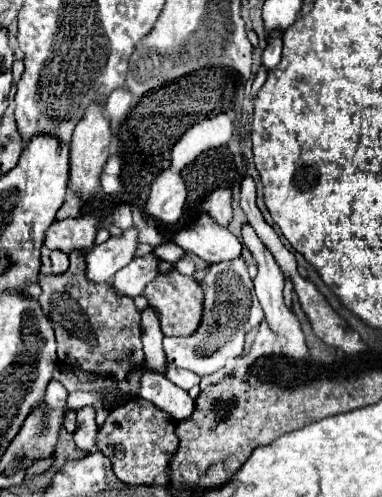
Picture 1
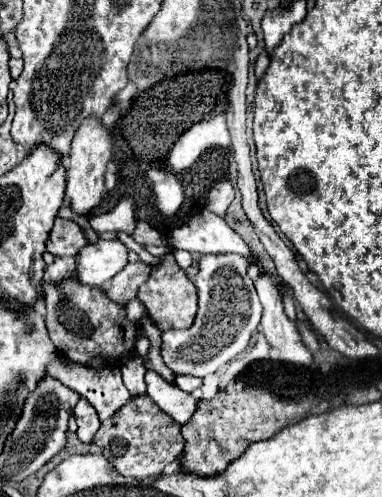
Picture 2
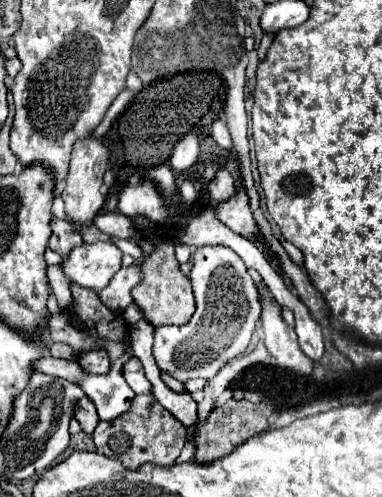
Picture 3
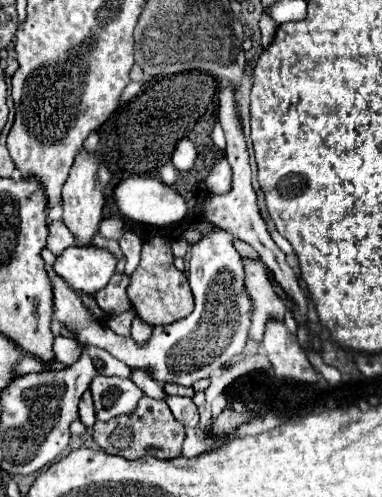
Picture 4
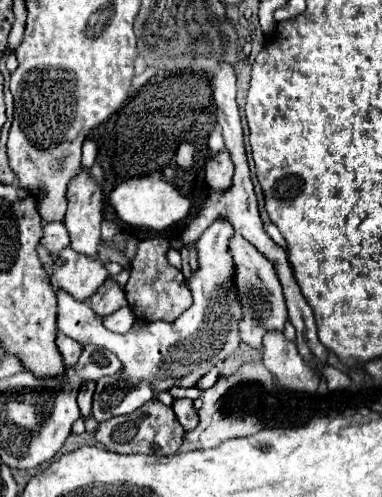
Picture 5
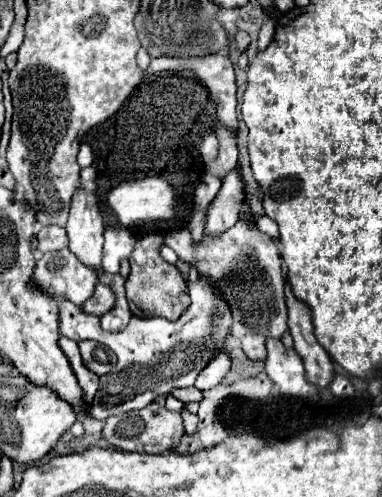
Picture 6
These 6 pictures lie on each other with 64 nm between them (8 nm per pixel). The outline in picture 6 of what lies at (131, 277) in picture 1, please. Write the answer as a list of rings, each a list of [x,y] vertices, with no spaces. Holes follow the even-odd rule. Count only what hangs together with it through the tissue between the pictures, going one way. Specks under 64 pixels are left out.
[[[98,282],[92,298],[90,298],[82,308],[84,308],[84,312],[90,312],[90,314],[94,314],[94,316],[102,316],[102,314],[106,314],[112,306],[114,306],[112,290],[110,290],[106,284],[100,284],[100,282]]]

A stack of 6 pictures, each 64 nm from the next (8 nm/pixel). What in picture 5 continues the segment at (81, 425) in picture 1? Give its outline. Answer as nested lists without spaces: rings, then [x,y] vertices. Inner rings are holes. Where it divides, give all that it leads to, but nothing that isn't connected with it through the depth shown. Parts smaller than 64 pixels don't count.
[[[88,380],[88,384],[82,384],[80,386],[80,392],[78,392],[78,406],[80,406],[80,412],[82,416],[90,416],[92,412],[92,394],[96,390],[96,380]]]

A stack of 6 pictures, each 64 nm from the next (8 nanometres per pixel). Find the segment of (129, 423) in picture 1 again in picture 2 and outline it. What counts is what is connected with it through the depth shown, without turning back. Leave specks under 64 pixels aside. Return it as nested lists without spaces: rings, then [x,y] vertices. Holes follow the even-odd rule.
[[[134,396],[124,408],[120,408],[112,418],[100,424],[100,430],[94,434],[94,444],[100,446],[100,452],[112,460],[114,468],[122,476],[130,478],[152,478],[158,476],[164,466],[174,462],[184,450],[184,438],[176,424],[150,396]]]

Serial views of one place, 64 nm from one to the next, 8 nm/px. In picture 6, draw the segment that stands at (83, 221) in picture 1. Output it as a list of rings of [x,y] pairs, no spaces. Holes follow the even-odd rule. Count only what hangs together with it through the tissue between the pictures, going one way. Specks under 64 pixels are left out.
[[[44,226],[40,228],[36,238],[38,238],[38,246],[36,246],[38,252],[54,252],[68,246],[66,230],[60,226]]]

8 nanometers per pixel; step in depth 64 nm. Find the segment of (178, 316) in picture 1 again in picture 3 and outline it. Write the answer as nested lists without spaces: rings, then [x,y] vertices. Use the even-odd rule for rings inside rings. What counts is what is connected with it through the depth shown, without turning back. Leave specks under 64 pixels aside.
[[[168,240],[156,242],[154,250],[144,256],[140,270],[142,270],[142,280],[136,288],[132,288],[132,298],[134,298],[134,304],[138,304],[138,308],[142,310],[144,320],[150,322],[152,326],[186,324],[196,304],[194,304],[190,280],[180,272],[180,264],[174,256],[174,244]]]

